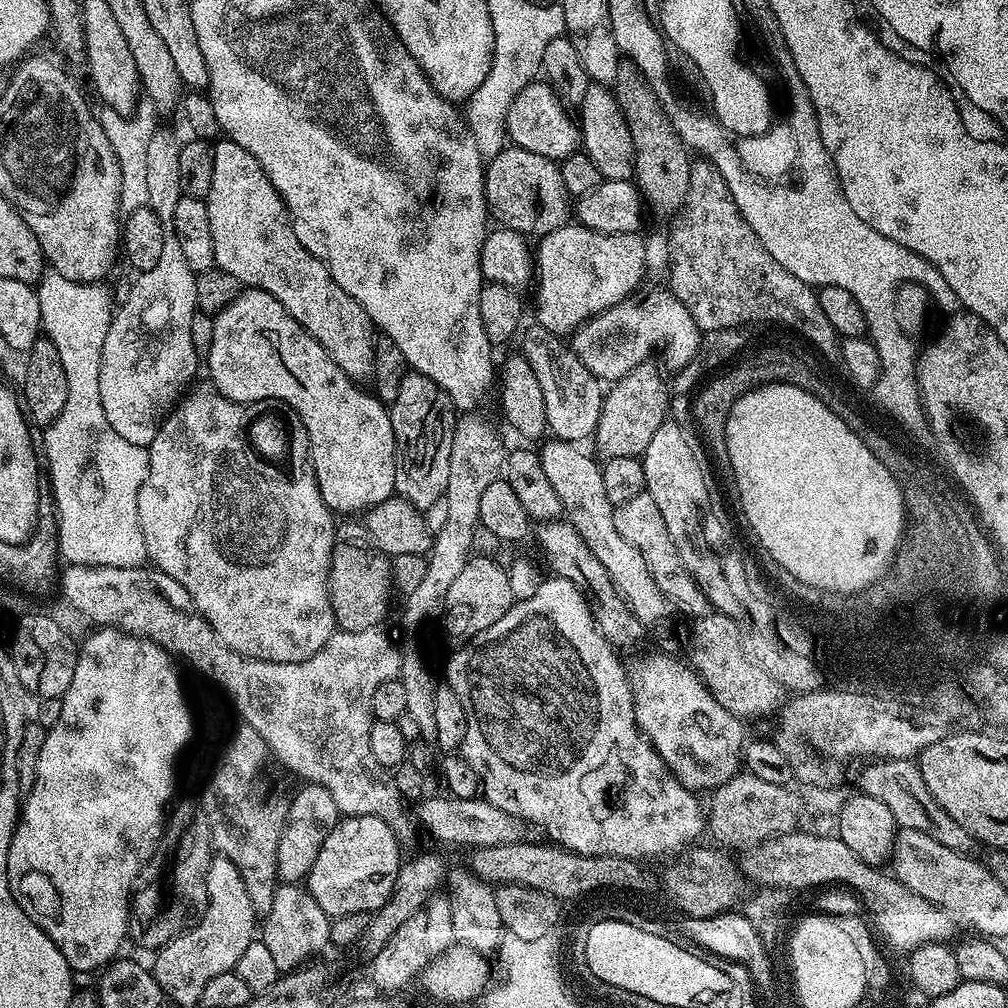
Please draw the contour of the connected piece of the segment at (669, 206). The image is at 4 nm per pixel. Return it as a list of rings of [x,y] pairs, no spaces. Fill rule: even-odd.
[[[628,66],[621,67],[620,72],[616,75],[614,95],[626,120],[626,126],[629,127],[630,142],[634,142],[634,162],[636,163],[634,183],[640,190],[643,203],[651,211],[653,208],[660,216],[668,216],[671,212],[672,215],[679,213],[684,206],[686,194],[690,190],[690,170],[694,160],[690,155],[689,149],[685,148],[684,143],[680,141],[680,135],[674,130],[667,111],[662,107],[661,101],[652,89],[648,87],[647,81],[644,80],[639,72]]]

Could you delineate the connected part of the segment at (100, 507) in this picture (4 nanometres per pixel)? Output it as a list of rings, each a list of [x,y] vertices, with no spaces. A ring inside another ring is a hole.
[[[48,270],[40,277],[35,285],[38,294],[38,302],[40,303],[40,323],[42,325],[43,335],[50,341],[54,342],[54,346],[58,350],[58,358],[62,358],[62,370],[66,370],[66,406],[62,410],[62,414],[54,420],[52,425],[43,429],[44,448],[42,444],[42,456],[46,461],[46,476],[52,481],[52,499],[56,502],[56,527],[58,529],[58,552],[61,557],[65,556],[68,564],[85,564],[86,566],[118,566],[119,568],[139,568],[148,560],[146,554],[146,546],[142,538],[142,526],[138,522],[138,494],[142,490],[142,482],[146,482],[146,474],[148,473],[148,450],[144,446],[131,445],[126,442],[110,426],[109,419],[103,413],[102,397],[99,394],[99,371],[102,370],[102,348],[106,339],[107,331],[110,330],[114,303],[111,291],[107,287],[103,288],[103,283],[95,284],[79,284],[70,278],[66,278],[62,274]]]

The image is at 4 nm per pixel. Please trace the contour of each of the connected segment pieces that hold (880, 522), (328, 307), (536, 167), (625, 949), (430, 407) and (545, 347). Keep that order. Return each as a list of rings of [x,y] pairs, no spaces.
[[[766,384],[740,396],[729,410],[728,421],[725,428],[726,450],[729,452],[729,466],[732,468],[732,479],[740,495],[738,501],[739,511],[742,513],[755,543],[760,544],[768,551],[768,556],[787,575],[795,579],[800,579],[802,583],[808,584],[810,588],[815,588],[821,593],[824,592],[860,592],[863,588],[868,588],[884,571],[886,573],[893,567],[895,558],[895,548],[892,543],[898,539],[898,528],[895,524],[893,511],[884,504],[884,496],[888,496],[890,478],[884,472],[884,468],[879,468],[876,464],[876,456],[866,446],[862,440],[834,412],[827,408],[815,396],[805,389],[792,384]]]
[[[227,138],[217,139],[212,144],[212,154],[214,178],[210,182],[206,199],[210,210],[210,235],[214,238],[216,267],[226,270],[226,274],[234,274],[241,286],[261,288],[274,294],[274,298],[278,298],[278,302],[286,306],[289,314],[319,342],[322,350],[330,354],[330,358],[334,358],[336,365],[347,376],[371,377],[376,345],[371,318],[366,310],[362,310],[362,306],[358,306],[358,302],[354,302],[354,298],[350,298],[350,294],[346,294],[346,290],[342,290],[342,286],[338,286],[338,282],[334,282],[334,278],[330,278],[330,270],[326,270],[324,263],[314,258],[314,254],[310,254],[310,250],[306,250],[302,242],[298,242],[298,234],[294,234],[284,199],[280,197],[278,190],[274,190],[258,158],[242,150],[238,142]]]
[[[504,146],[487,161],[484,170],[484,197],[488,200],[491,219],[497,225],[514,230],[525,238],[545,236],[570,220],[570,197],[562,182],[559,163],[550,158],[542,158],[542,154],[533,154],[530,150]]]
[[[629,923],[600,924],[589,935],[589,965],[602,982],[612,980],[612,986],[632,988],[668,1004],[706,1002],[707,996],[723,989],[725,978],[712,968],[711,959],[703,960],[699,951],[691,952],[667,938],[659,931],[638,930]]]
[[[410,370],[402,378],[402,387],[398,390],[398,398],[394,398],[388,408],[388,417],[396,443],[395,495],[401,496],[413,508],[425,510],[444,497],[446,482],[450,482],[450,446],[458,409],[433,380]]]
[[[532,326],[524,336],[522,354],[537,375],[546,404],[547,431],[557,440],[584,442],[592,438],[602,414],[605,389],[596,376],[582,366],[582,362],[561,337],[545,328]]]

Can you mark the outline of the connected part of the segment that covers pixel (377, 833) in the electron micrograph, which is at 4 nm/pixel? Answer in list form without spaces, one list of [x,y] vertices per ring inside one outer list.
[[[350,816],[341,819],[322,842],[306,887],[329,918],[355,912],[373,914],[390,898],[402,863],[400,844],[392,827],[380,816]]]

